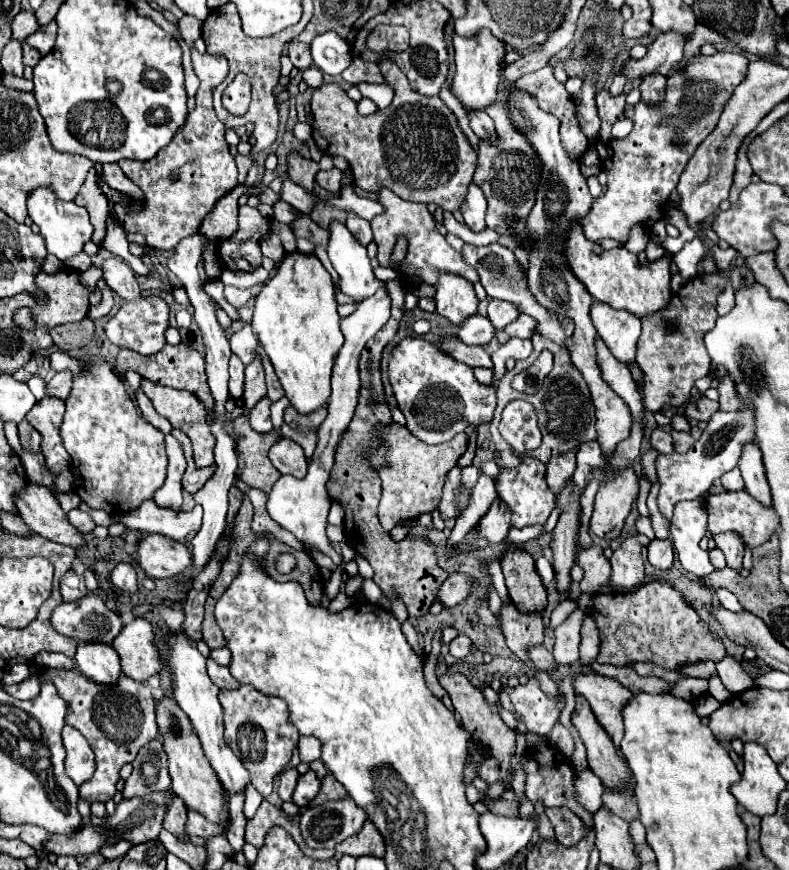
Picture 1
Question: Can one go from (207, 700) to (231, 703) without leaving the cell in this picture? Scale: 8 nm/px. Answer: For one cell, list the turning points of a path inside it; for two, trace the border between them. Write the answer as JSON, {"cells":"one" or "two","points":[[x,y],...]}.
{"cells":"two","points":[[221,690],[219,692],[219,700],[223,709],[223,738],[226,745],[232,749],[236,757],[240,758],[242,765],[248,770],[250,781]]}

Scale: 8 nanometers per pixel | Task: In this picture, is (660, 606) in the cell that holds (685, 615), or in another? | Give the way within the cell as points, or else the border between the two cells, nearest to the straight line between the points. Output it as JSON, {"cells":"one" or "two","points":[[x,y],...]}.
{"cells":"one","points":[[675,616]]}

